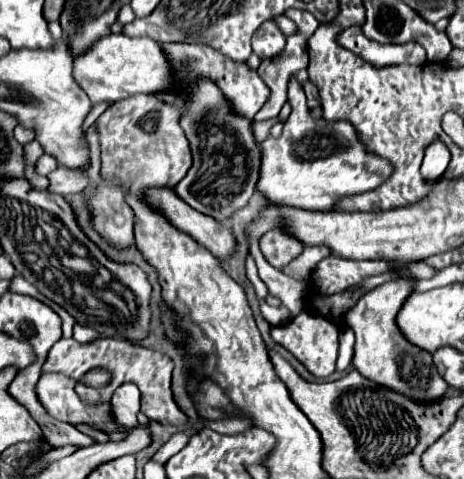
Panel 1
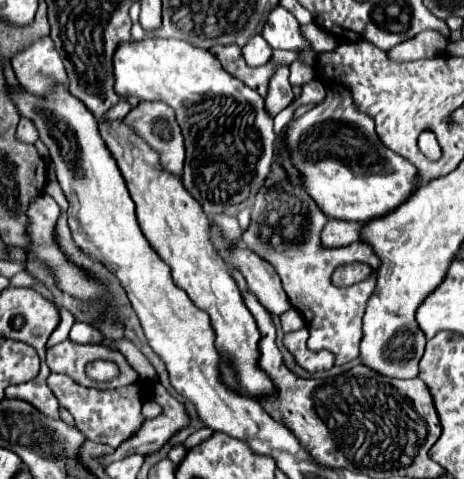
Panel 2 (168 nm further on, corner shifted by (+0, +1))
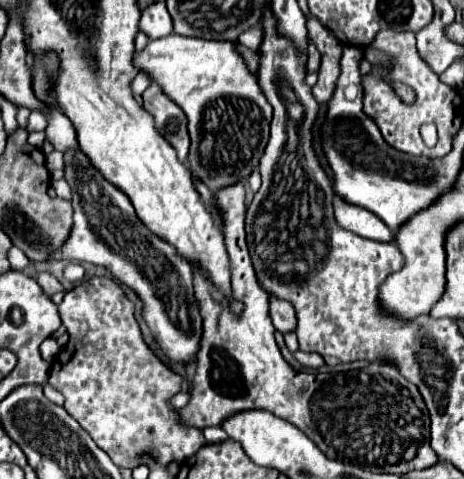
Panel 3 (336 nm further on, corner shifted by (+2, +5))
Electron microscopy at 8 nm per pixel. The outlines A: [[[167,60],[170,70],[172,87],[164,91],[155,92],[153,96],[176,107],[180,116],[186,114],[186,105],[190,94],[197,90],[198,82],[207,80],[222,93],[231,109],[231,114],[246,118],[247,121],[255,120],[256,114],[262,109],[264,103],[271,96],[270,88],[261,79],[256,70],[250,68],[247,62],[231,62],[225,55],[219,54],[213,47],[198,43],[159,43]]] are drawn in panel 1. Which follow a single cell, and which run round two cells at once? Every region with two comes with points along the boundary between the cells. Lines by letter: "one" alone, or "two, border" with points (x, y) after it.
A: one

